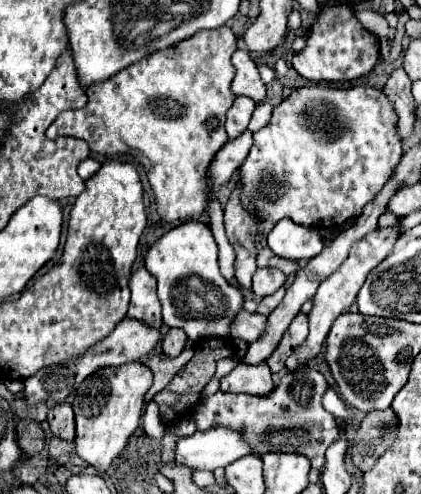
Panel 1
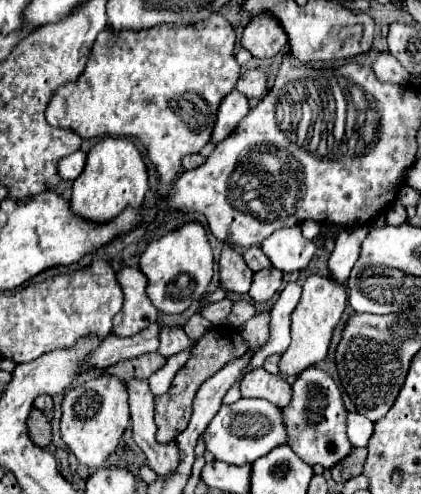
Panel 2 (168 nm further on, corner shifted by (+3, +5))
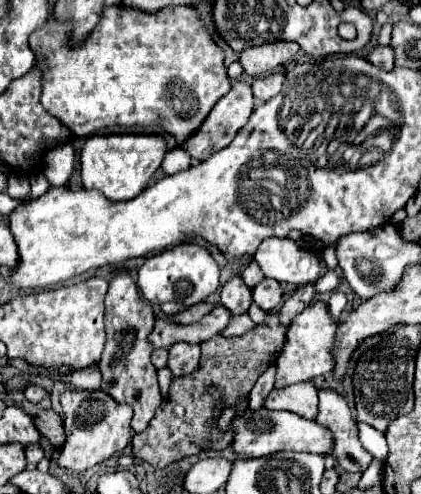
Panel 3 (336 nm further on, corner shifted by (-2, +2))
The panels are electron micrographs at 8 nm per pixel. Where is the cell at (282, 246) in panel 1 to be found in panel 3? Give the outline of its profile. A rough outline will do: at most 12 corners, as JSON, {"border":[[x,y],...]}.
{"border":[[288,237],[262,241],[254,259],[266,277],[310,285],[316,255]]}

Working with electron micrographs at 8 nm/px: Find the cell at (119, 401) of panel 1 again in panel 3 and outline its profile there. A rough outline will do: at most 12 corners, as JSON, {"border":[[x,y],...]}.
{"border":[[74,389],[62,467],[82,473],[132,441],[132,409]]}

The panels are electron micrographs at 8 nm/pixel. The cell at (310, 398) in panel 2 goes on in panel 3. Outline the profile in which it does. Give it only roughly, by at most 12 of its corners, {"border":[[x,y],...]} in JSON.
{"border":[[318,389],[318,425],[334,433],[340,471],[364,471],[372,455],[360,445],[344,397]]}

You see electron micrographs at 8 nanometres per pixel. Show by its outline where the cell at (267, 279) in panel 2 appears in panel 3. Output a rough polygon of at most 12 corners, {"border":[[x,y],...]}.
{"border":[[268,277],[254,287],[254,303],[272,313],[282,303],[280,283]]}

